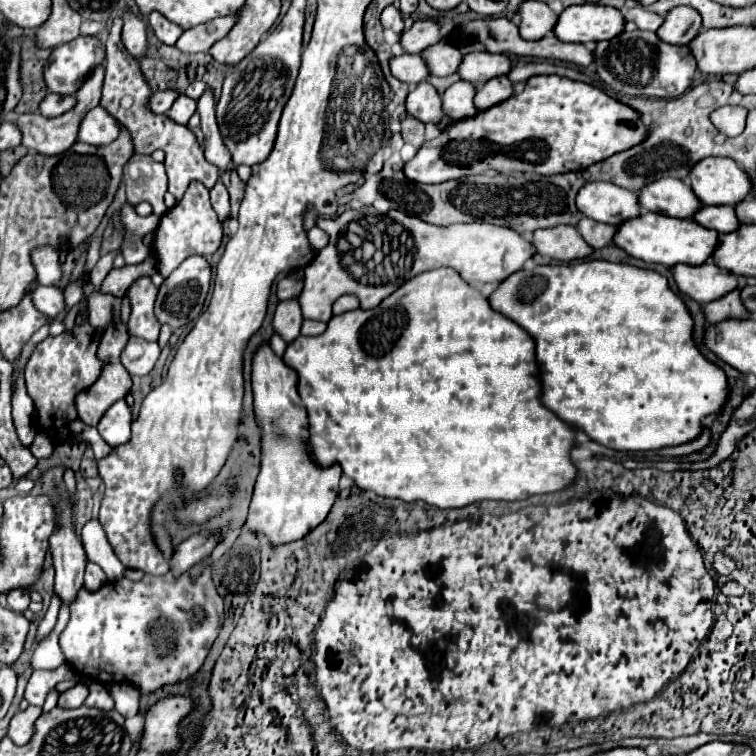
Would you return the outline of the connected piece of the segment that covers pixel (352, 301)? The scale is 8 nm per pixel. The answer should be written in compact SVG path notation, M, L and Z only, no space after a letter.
M344 295L344 297L336 299L336 303L334 303L334 315L346 313L346 311L354 311L358 307L360 307L360 303L358 303L356 295Z

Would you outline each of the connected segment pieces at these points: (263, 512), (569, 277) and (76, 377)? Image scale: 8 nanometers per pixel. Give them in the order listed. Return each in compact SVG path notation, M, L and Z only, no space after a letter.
M262 345L258 349L258 353L254 355L252 389L254 389L254 415L256 415L260 433L262 433L262 469L260 469L260 475L258 475L258 481L254 487L246 527L254 533L266 535L272 545L282 545L288 541L302 539L304 535L308 535L312 531L312 527L318 527L326 519L326 515L338 495L338 481L342 475L338 463L334 463L332 467L320 469L318 463L314 463L314 459L310 455L308 413L296 391L296 377L298 377L296 371L292 371L280 357L276 357L268 345Z
M582 261L578 265L540 265L534 271L518 271L510 275L506 281L498 285L498 289L490 295L490 305L516 321L522 329L526 329L534 341L536 341L536 359L540 363L542 373L542 393L544 393L544 405L554 411L562 421L578 427L580 431L588 433L594 441L600 445L606 445L610 449L618 451L656 451L662 447L674 447L684 445L700 437L702 433L702 419L706 415L714 417L718 415L726 401L728 401L728 377L726 373L708 361L702 351L698 349L692 333L694 333L694 319L686 307L686 303L670 289L668 279L662 277L656 271L644 271L632 265L620 265L620 263L608 263L608 261Z
M84 321L82 325L74 325L72 331L64 331L62 335L46 337L44 341L40 341L26 363L26 387L30 399L34 401L38 431L50 437L54 445L60 445L72 437L68 423L78 419L74 399L102 373L102 361L96 355L100 345L98 337L100 331Z

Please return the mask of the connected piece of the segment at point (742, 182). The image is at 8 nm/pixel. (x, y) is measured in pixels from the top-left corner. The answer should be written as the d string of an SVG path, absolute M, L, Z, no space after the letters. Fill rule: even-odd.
M708 157L692 169L692 189L704 205L738 205L752 193L752 181L734 159Z

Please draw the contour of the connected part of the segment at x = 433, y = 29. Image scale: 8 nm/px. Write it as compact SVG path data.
M424 19L424 21L416 21L412 25L412 29L404 31L400 41L406 47L408 53L422 53L428 47L432 47L434 43L440 43L444 37L440 33L440 25L432 19Z

